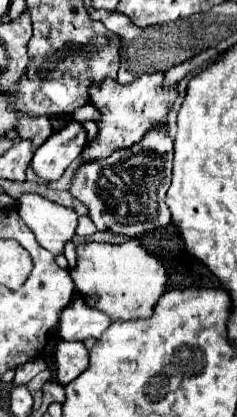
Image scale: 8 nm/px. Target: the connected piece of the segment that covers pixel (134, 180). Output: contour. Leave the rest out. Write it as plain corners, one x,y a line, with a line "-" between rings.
151,130
129,150
113,152
99,162
83,162
69,192
89,208
89,216
101,232
115,232
125,236
139,236
143,232
167,226
171,220
165,194
171,186
173,140
165,130

